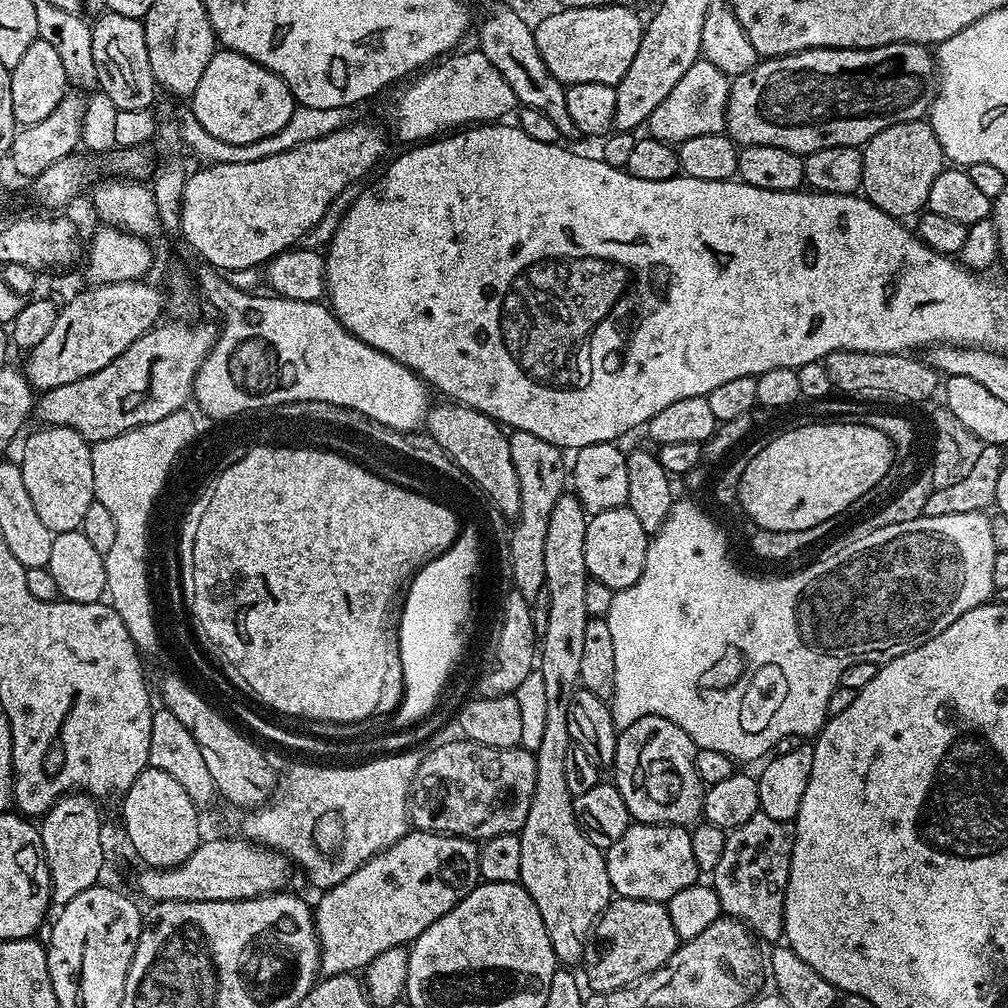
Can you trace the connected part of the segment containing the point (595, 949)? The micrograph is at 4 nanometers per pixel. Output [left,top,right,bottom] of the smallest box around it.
[583,899,681,992]

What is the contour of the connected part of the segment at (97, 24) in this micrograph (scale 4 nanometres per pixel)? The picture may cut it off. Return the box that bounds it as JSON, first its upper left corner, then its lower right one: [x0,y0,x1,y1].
[92,11,158,110]

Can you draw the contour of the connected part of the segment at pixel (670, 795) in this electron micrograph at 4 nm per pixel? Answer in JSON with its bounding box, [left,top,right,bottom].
[614,718,706,826]

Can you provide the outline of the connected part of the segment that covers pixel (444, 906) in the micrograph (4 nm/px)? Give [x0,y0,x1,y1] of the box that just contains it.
[314,830,481,974]

